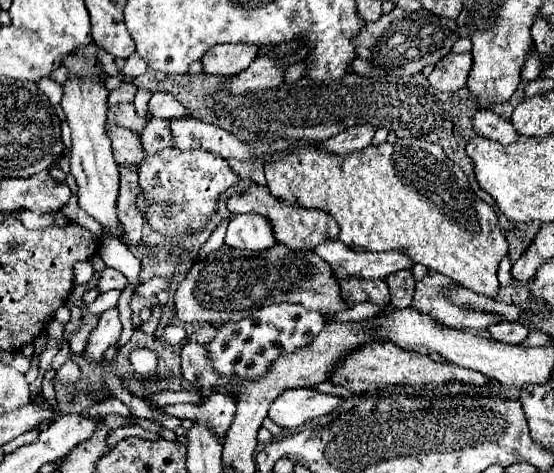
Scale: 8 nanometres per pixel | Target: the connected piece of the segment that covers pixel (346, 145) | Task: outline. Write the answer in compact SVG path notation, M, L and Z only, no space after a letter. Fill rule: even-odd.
M372 126L350 128L348 132L342 132L340 136L334 136L332 140L326 140L318 148L324 150L324 152L328 152L328 154L350 154L350 152L358 152L358 150L364 150L372 142L374 132L376 130Z

